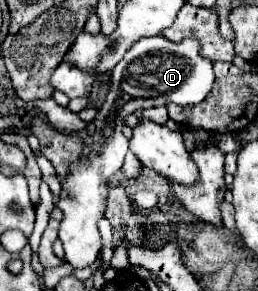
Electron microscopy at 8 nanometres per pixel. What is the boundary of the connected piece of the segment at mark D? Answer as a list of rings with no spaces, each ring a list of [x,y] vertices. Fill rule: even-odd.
[[[164,36],[140,38],[132,48],[126,50],[124,58],[112,70],[112,90],[106,96],[106,102],[100,106],[100,114],[94,120],[94,142],[90,152],[80,160],[68,166],[66,178],[62,182],[62,192],[56,202],[56,208],[64,212],[64,218],[58,228],[58,238],[64,244],[66,260],[74,268],[92,266],[102,250],[102,238],[98,232],[98,220],[104,218],[108,182],[112,174],[122,168],[124,156],[128,152],[128,140],[122,136],[124,118],[136,110],[146,110],[154,106],[164,106],[176,102],[182,106],[198,104],[212,90],[214,72],[212,64],[206,58],[200,58],[196,40],[186,38],[184,42],[168,42]]]

